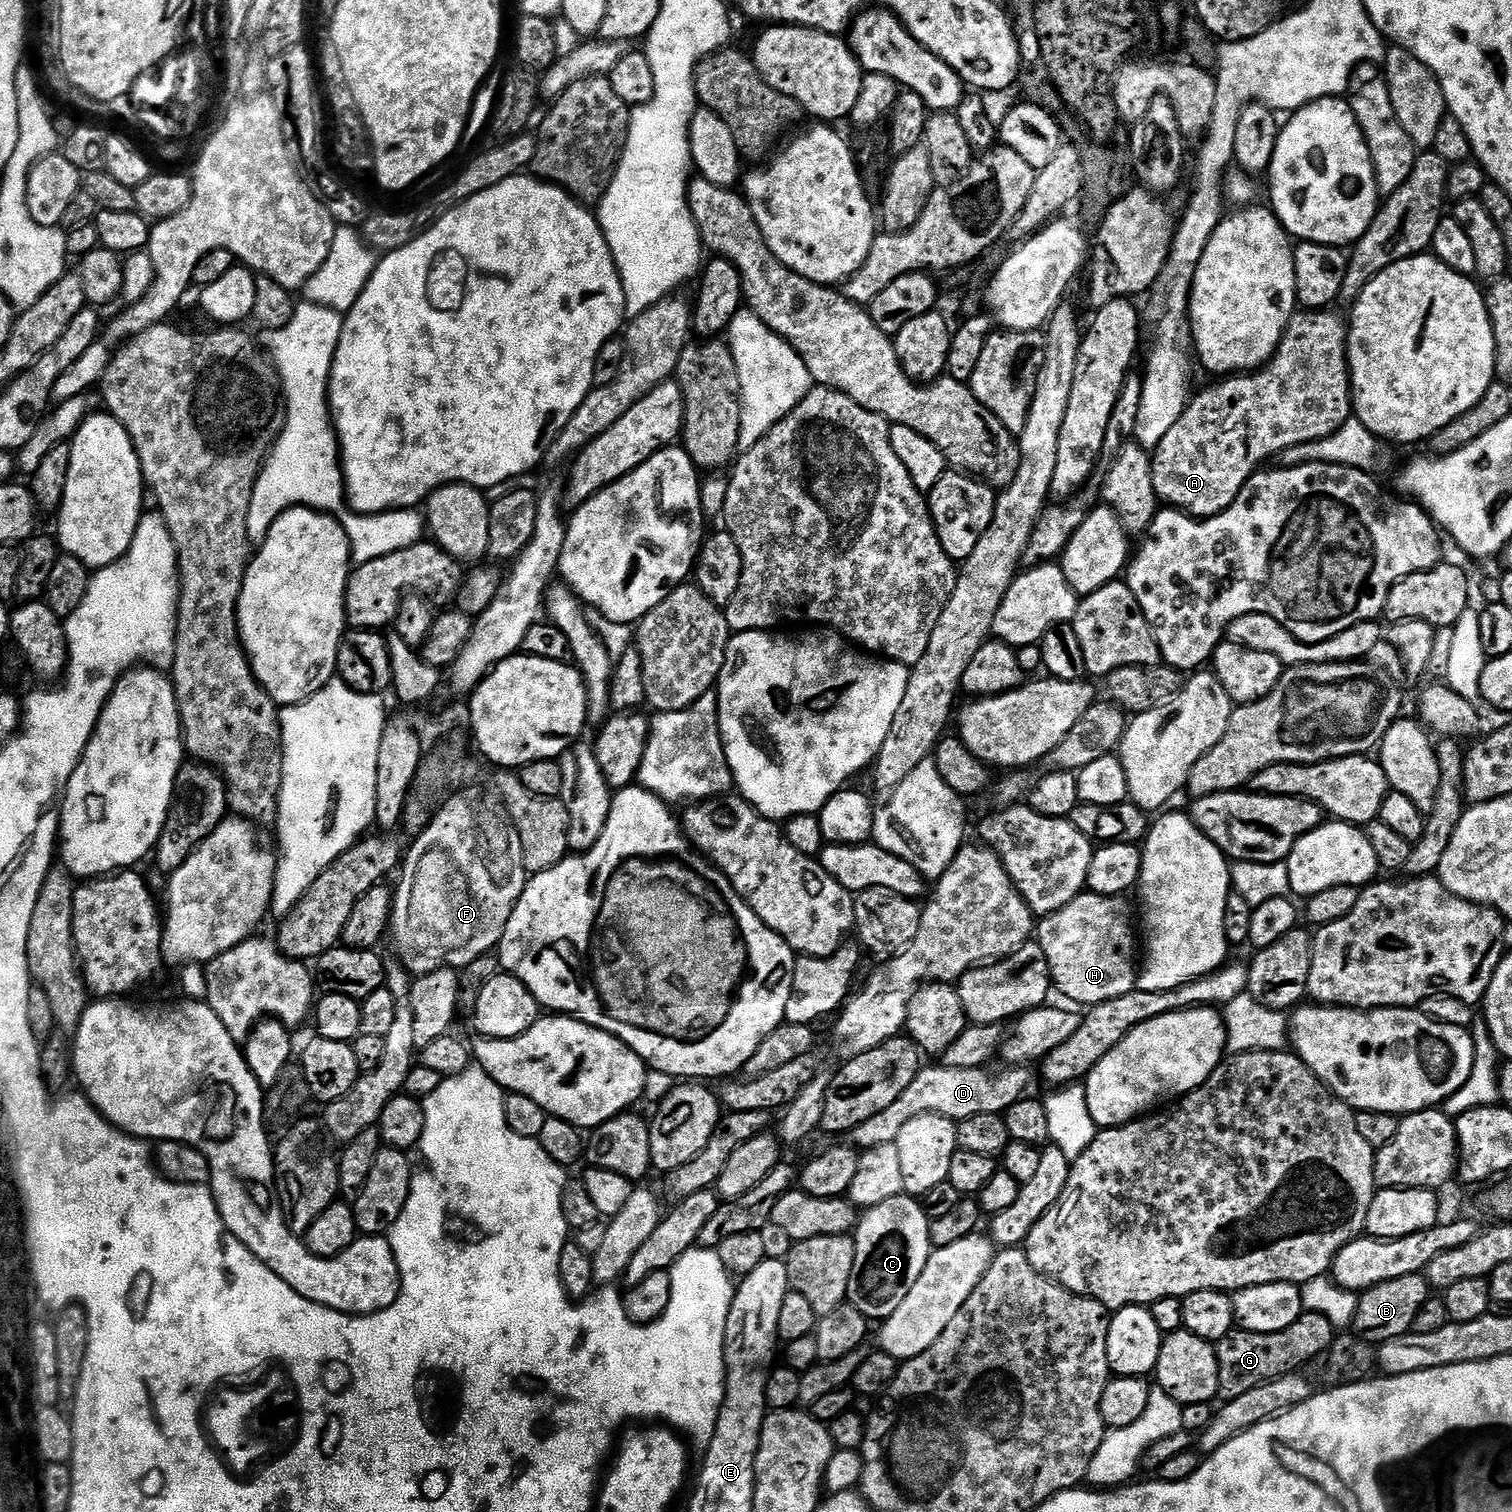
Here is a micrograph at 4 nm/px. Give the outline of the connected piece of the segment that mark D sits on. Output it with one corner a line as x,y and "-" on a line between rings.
943,1064
923,1067
915,1076
914,1082
891,1103
886,1110
860,1123
848,1134
849,1143
860,1150
877,1148
880,1145
897,1143
902,1129
908,1122
926,1113
938,1113
957,1122
972,1118
977,1114
1004,1114
1008,1109
1025,1099
1028,1083
1032,1076
1024,1066
1006,1066
1004,1070
990,1072
986,1068
958,1068

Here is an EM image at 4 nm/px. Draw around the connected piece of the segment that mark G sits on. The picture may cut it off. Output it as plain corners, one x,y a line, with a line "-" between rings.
1305,1311
1294,1326
1274,1334
1232,1331
1225,1340
1216,1344
1220,1362
1220,1396
1225,1401
1233,1400
1238,1398
1238,1394
1246,1394
1246,1390
1254,1390
1254,1386
1262,1386
1288,1372
1311,1365
1332,1345
1337,1335
1337,1329
1323,1314
1309,1311

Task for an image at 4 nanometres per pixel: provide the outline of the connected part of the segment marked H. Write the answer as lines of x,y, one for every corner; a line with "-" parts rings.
1083,891
1074,902
1062,906
1062,910
1043,917
1038,924
1038,942
1052,967
1052,982
1072,1000
1095,1006
1110,1002
1110,998
1122,998
1138,988
1138,928
1132,925
1132,908
1124,896
1103,896
1097,892

